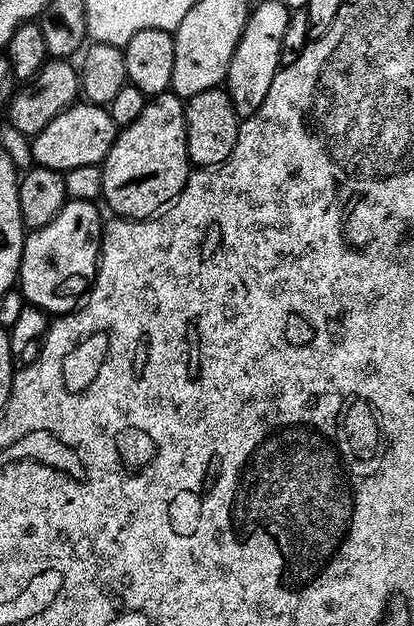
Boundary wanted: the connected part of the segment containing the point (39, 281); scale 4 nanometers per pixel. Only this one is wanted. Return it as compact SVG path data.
M69 200L61 212L57 212L57 216L45 224L45 228L37 228L24 237L17 279L17 289L23 294L24 303L36 306L51 316L70 314L80 305L81 299L95 281L95 271L99 269L99 246L103 242L105 218L99 215L97 207L95 202Z

